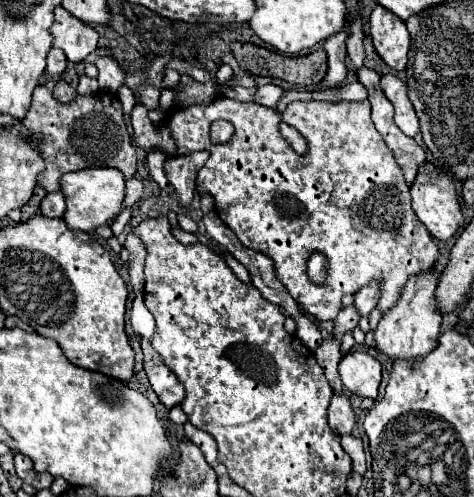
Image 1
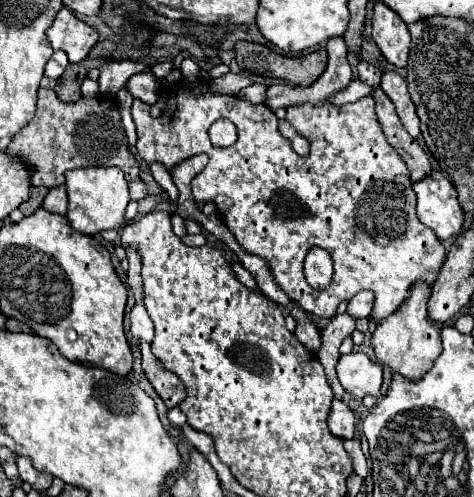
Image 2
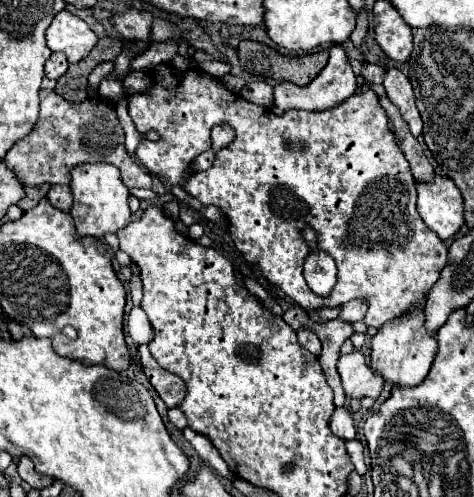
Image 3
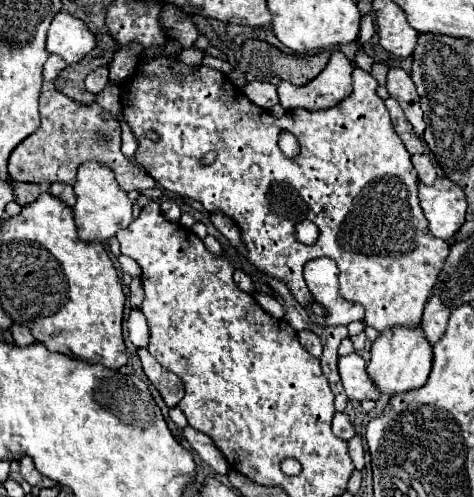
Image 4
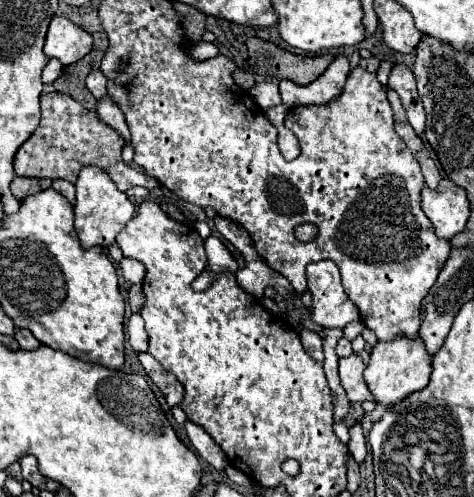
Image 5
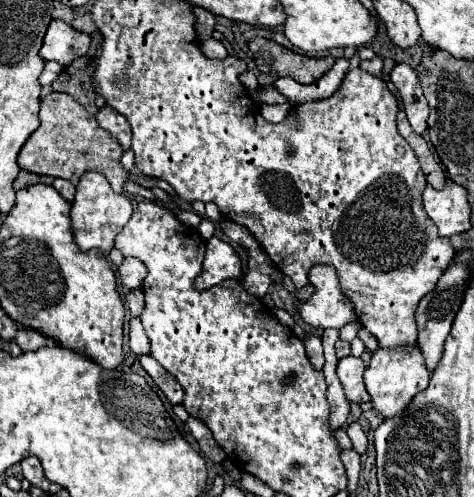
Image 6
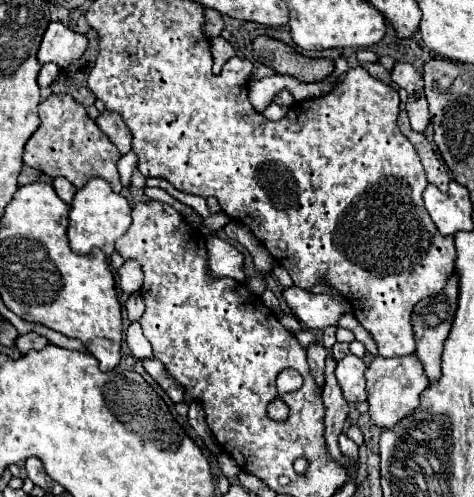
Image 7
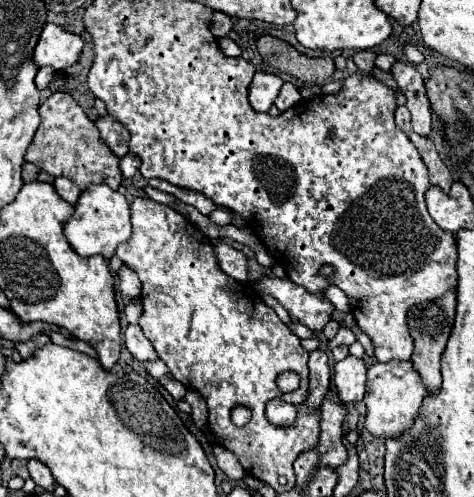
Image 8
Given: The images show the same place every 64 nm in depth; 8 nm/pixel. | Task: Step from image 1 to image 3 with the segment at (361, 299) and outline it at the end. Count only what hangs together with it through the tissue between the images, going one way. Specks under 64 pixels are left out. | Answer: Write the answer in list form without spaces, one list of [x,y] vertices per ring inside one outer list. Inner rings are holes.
[[[352,300],[352,302],[346,302],[346,304],[342,306],[340,318],[342,318],[342,320],[348,320],[348,322],[364,320],[366,310],[368,310],[368,306],[364,304],[364,300]]]

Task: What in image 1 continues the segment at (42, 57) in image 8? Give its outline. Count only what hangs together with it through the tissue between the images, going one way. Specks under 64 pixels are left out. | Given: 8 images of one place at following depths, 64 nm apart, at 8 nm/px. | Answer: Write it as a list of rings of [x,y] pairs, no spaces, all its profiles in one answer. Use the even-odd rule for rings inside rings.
[[[56,6],[54,10],[56,18],[52,24],[52,36],[54,36],[54,46],[64,50],[66,58],[70,62],[82,62],[96,50],[98,44],[98,32],[84,24],[82,20],[68,16],[68,12],[62,6]]]

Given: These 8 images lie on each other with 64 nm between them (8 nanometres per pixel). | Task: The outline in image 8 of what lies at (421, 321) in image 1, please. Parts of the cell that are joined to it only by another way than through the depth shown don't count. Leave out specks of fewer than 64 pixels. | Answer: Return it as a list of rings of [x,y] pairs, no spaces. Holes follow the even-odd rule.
[[[392,360],[392,362],[376,362],[368,368],[368,382],[366,382],[366,428],[386,440],[386,438],[396,438],[400,436],[402,430],[410,428],[416,412],[422,406],[422,398],[426,396],[424,382],[420,376],[416,376],[416,370],[412,368],[410,360]]]

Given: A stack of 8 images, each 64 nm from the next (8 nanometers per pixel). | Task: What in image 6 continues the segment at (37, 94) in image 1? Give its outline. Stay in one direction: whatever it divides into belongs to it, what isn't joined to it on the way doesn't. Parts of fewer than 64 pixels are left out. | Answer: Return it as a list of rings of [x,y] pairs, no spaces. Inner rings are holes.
[[[50,92],[48,96],[42,98],[42,104],[40,104],[40,128],[22,146],[22,150],[18,154],[18,166],[20,166],[20,170],[44,174],[44,176],[52,176],[52,178],[64,178],[64,180],[70,180],[72,184],[78,184],[78,180],[84,172],[98,170],[100,174],[104,174],[108,178],[108,182],[112,184],[112,188],[116,192],[122,192],[124,184],[128,180],[132,180],[144,188],[158,186],[164,192],[168,192],[170,196],[176,196],[172,186],[164,180],[132,176],[130,172],[126,172],[120,164],[122,152],[124,150],[118,144],[118,140],[110,132],[100,128],[96,118],[90,116],[86,112],[86,108],[80,106],[70,94]]]

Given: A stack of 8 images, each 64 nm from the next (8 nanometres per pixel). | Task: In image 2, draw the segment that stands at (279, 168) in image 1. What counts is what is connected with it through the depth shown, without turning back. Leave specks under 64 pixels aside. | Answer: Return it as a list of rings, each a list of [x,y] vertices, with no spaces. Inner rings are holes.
[[[202,82],[194,88],[182,84],[168,86],[168,104],[160,118],[150,116],[148,104],[134,100],[132,118],[138,132],[136,150],[148,164],[162,162],[170,170],[188,156],[200,152],[210,156],[206,168],[192,180],[194,198],[200,202],[212,200],[216,204],[238,244],[250,254],[264,258],[278,286],[308,314],[332,318],[342,300],[350,300],[360,290],[372,290],[376,294],[372,316],[380,322],[400,308],[416,280],[432,284],[446,260],[446,250],[440,240],[416,216],[416,194],[412,192],[408,168],[380,132],[372,96],[344,106],[312,102],[290,106],[286,120],[310,142],[308,156],[298,156],[290,140],[280,136],[278,118],[268,106],[254,106],[240,98],[212,94]],[[220,118],[232,120],[238,130],[238,140],[228,148],[214,148],[208,138],[210,124]],[[314,246],[324,248],[334,262],[334,280],[324,290],[312,288],[304,278],[304,258]]]

